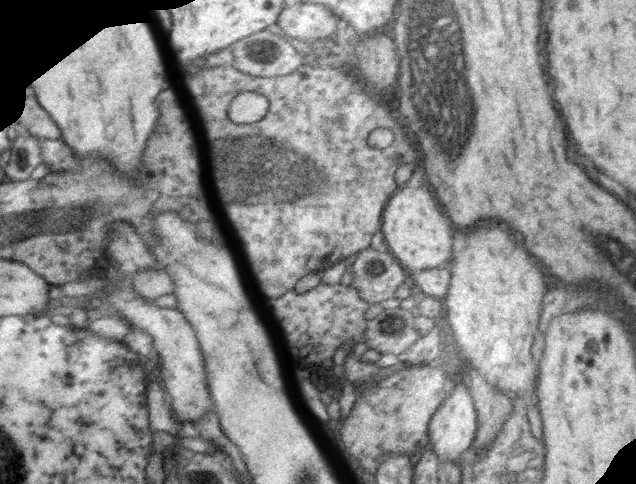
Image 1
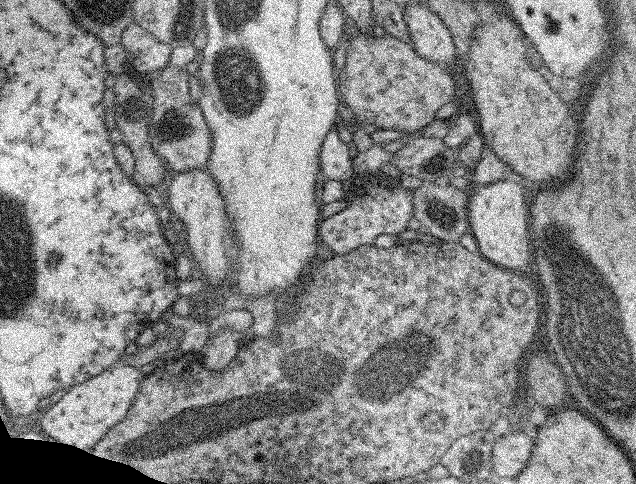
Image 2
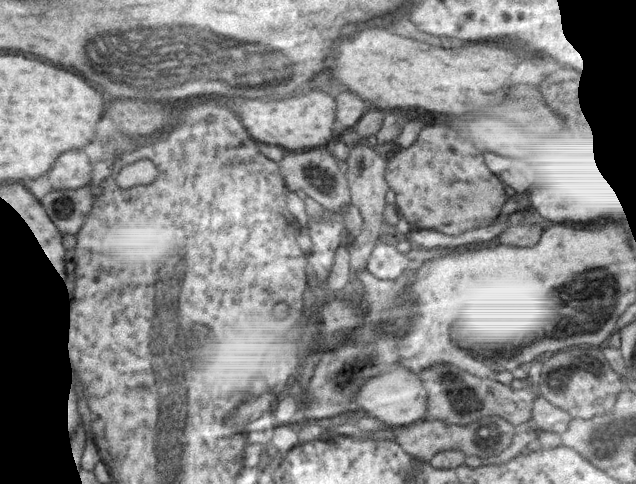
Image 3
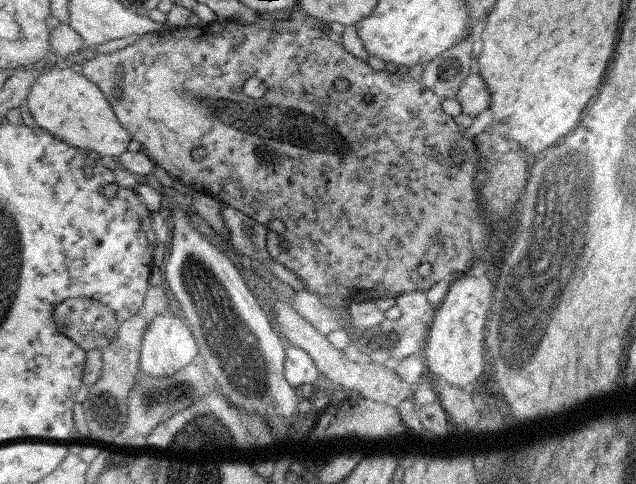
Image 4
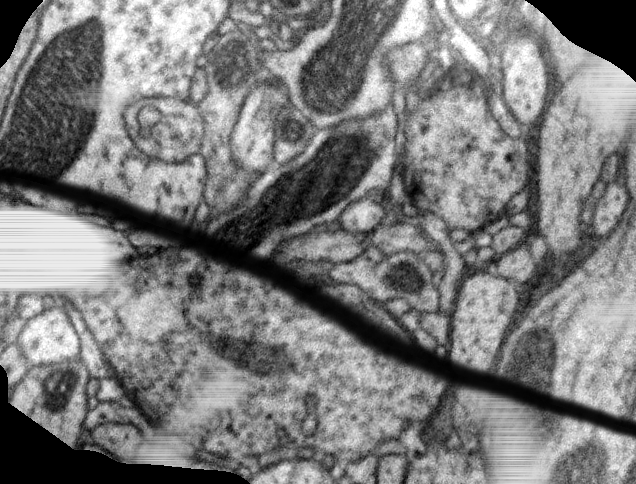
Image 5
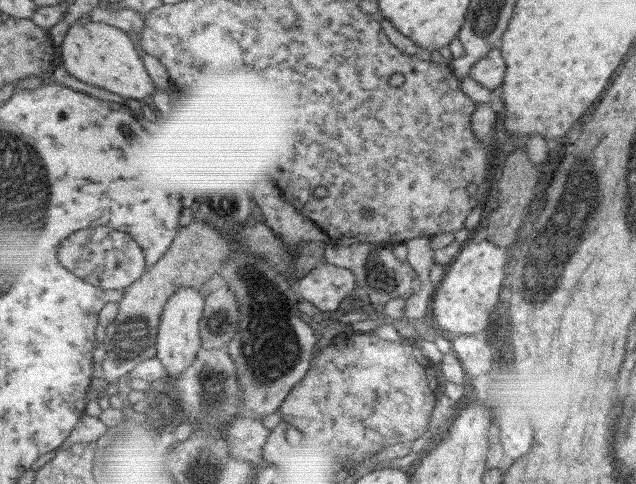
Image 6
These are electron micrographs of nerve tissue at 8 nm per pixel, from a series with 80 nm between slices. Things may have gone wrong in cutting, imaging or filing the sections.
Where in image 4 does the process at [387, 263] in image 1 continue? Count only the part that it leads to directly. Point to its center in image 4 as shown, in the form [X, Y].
[396, 339]

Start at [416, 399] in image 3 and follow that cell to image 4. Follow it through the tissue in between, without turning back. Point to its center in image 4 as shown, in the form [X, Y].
[167, 344]

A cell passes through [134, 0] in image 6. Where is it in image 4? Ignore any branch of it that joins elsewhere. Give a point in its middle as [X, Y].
[98, 16]

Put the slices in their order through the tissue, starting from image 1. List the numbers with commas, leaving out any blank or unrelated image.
1, 2, 3, 4, 5, 6

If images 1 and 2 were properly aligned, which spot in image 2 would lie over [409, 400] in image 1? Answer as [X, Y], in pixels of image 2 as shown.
[414, 89]

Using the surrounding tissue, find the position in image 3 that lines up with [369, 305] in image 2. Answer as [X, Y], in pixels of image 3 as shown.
[241, 265]

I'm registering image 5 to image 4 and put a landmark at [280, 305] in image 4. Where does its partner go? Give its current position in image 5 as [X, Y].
[318, 253]

